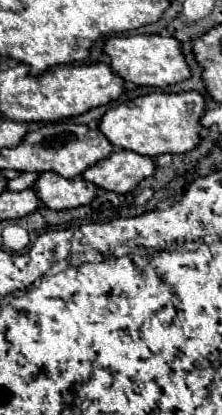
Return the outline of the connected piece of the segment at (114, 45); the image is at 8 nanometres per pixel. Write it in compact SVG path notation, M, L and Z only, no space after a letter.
M111 36L103 42L103 52L111 58L111 70L119 74L123 80L133 82L137 86L153 86L163 88L169 84L177 84L191 76L185 58L179 50L179 42L171 36Z

